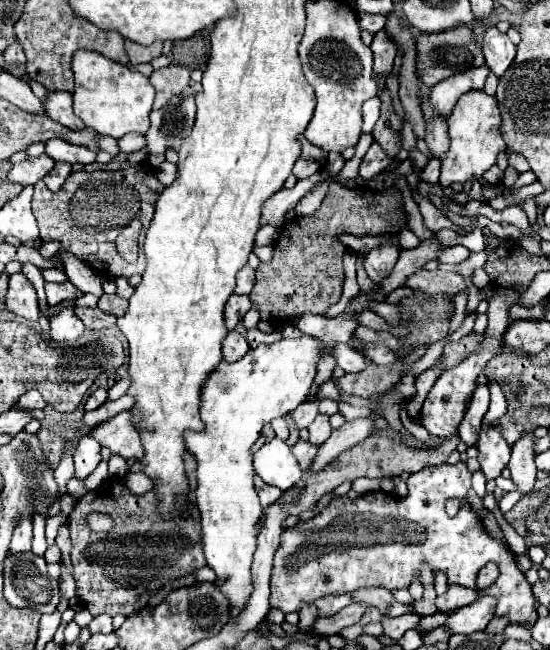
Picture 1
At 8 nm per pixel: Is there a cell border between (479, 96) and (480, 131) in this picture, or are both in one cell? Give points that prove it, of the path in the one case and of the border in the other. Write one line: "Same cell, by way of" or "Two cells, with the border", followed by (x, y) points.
Same cell, by way of (483, 113), (482, 128)

